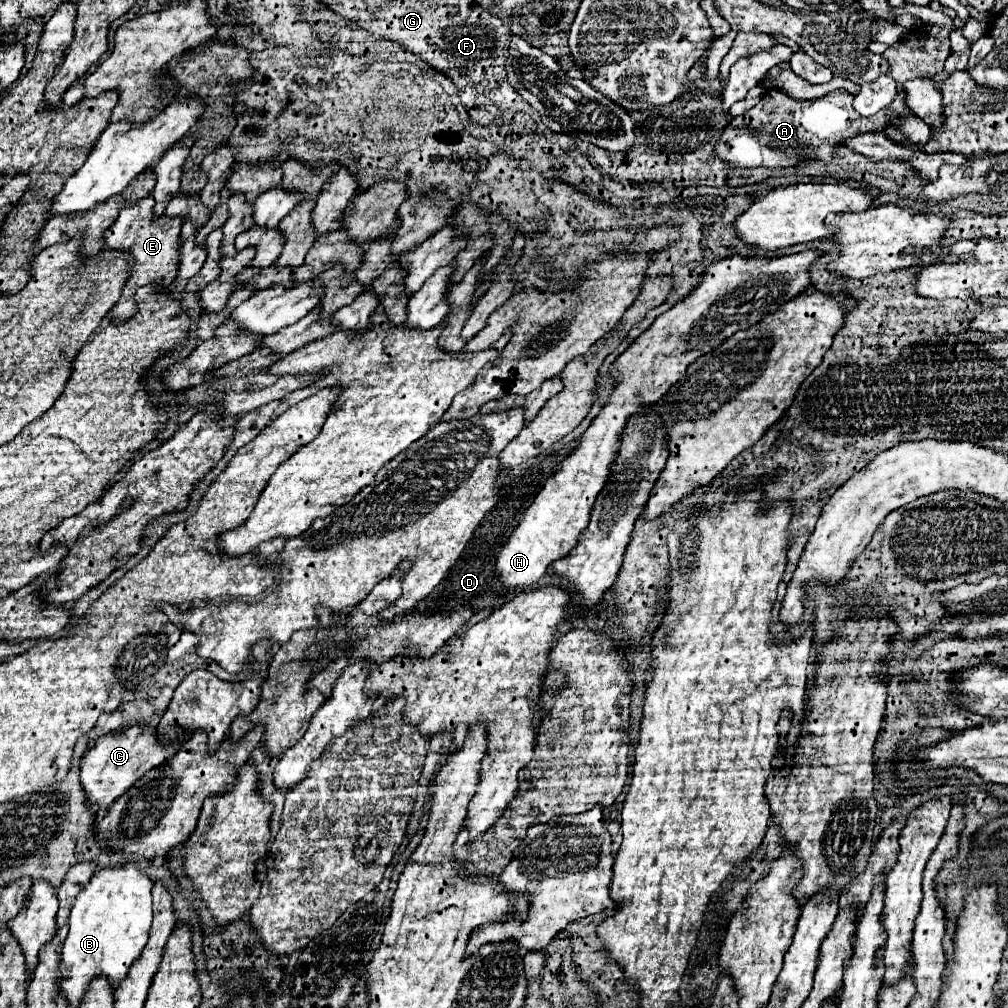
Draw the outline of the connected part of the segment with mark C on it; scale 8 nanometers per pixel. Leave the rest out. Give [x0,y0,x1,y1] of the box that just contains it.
[81,726,175,810]

